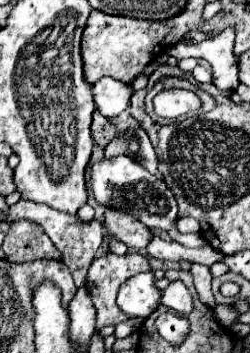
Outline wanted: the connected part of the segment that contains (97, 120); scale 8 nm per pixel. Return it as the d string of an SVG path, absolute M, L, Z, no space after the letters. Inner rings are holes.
M93 112L93 122L91 122L91 136L93 136L93 142L101 148L105 148L117 134L117 126L107 120L101 112Z

